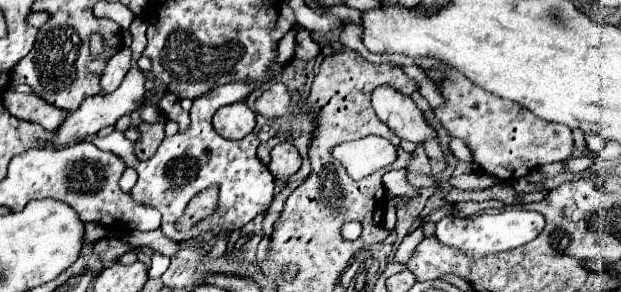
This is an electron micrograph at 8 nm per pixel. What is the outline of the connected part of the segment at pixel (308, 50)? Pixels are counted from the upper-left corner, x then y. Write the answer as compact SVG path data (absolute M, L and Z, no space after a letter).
M294 25L294 29L296 29L296 49L294 49L294 57L304 59L304 61L314 59L320 53L320 47L318 47L318 43L312 41L310 31L304 29L302 25Z

